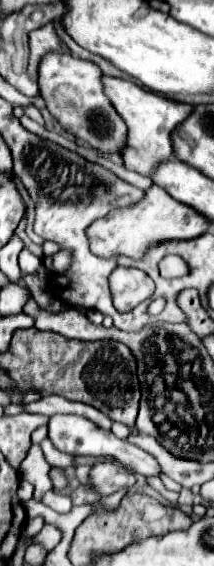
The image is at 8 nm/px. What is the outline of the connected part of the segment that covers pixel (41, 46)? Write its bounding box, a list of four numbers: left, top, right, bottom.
[27,22,71,82]

